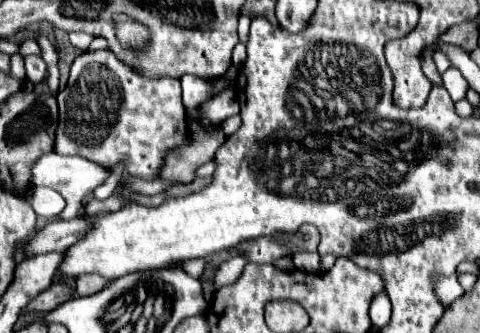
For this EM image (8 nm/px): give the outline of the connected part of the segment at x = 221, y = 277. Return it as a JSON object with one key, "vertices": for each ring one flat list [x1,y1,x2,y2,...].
{"vertices":[[241,255,223,261,223,263,219,265,219,271,215,273,215,289,223,287,225,283,233,283,233,281,241,275,241,271,245,269,247,263,249,263,249,261,247,261,245,257,241,257]]}

